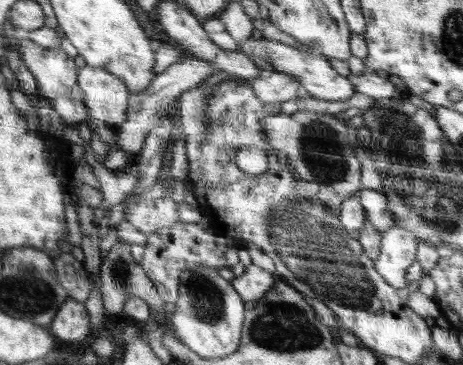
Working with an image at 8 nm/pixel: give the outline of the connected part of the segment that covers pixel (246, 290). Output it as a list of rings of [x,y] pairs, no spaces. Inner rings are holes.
[[[249,265],[241,276],[235,277],[232,286],[238,291],[245,307],[252,308],[255,301],[263,298],[269,289],[277,283],[278,276],[255,265]]]

